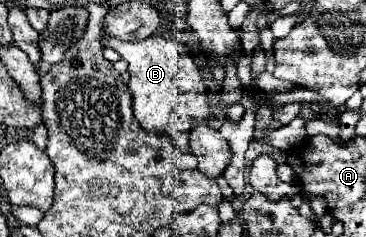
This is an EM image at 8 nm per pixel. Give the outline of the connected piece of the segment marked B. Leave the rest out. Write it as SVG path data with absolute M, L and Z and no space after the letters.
M152 35L138 43L110 38L102 41L102 45L116 49L120 57L128 63L128 87L134 97L132 109L134 117L144 129L176 135L180 131L188 131L194 121L204 121L206 117L210 117L206 85L200 75L200 67L196 65L186 45L162 35Z

